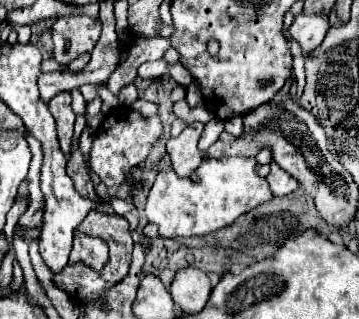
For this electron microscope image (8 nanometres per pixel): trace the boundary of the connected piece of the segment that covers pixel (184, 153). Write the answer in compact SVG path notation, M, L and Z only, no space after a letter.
M193 122L177 138L167 140L167 154L171 158L171 168L177 176L189 176L203 160L201 152L195 150L199 136L203 132L201 122Z

